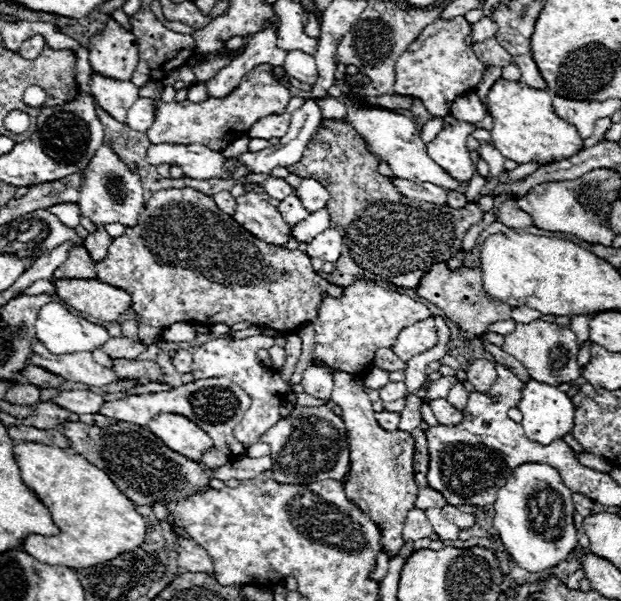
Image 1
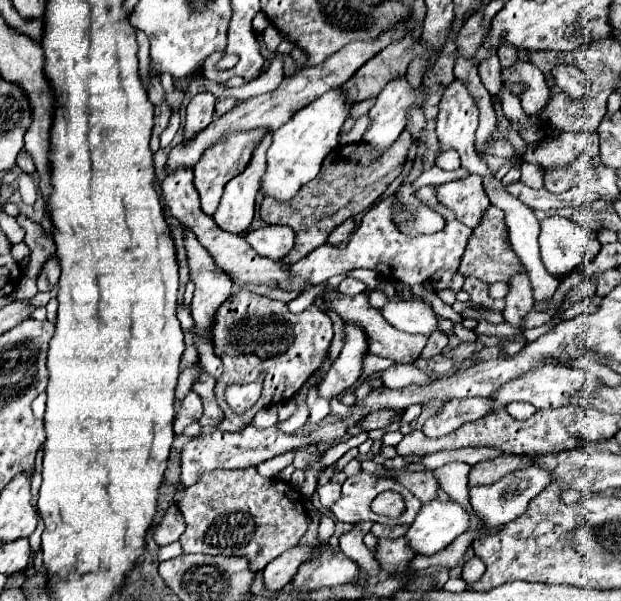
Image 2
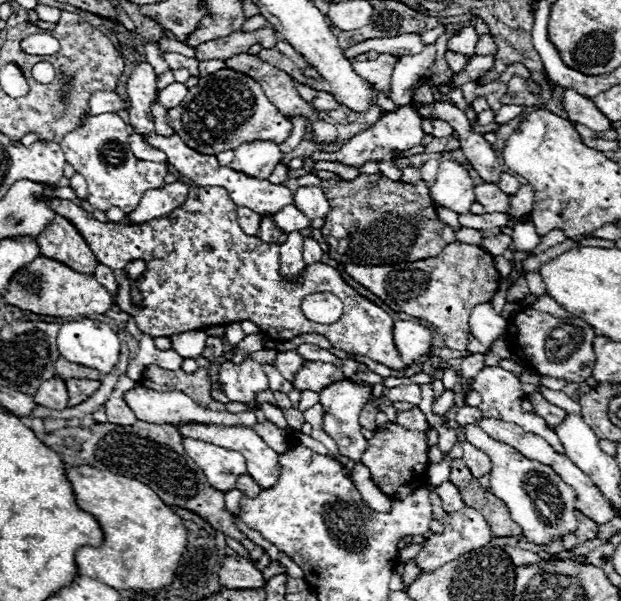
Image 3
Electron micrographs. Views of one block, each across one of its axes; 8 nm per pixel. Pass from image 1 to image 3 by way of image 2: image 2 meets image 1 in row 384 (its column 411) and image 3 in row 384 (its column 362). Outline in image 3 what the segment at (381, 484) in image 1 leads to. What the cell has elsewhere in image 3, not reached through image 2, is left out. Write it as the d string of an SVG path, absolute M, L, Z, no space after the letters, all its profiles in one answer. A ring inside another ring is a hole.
M306 362L302 366L302 370L298 372L298 376L294 378L294 386L298 390L316 390L320 392L322 388L344 380L344 372L328 362Z

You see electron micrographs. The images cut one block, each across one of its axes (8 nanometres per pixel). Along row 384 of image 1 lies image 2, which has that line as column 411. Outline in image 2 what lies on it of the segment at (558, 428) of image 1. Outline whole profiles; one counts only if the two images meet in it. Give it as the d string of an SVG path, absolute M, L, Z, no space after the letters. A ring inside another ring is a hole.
M454 500L426 502L404 534L406 544L422 556L432 556L452 544L468 528L468 512Z

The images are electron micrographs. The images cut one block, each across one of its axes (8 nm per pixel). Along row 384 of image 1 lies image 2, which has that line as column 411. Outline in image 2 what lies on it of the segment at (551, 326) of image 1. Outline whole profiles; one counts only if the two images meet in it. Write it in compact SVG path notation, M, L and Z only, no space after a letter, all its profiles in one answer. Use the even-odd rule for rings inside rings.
M404 538L398 540L378 540L378 550L376 550L376 560L384 570L390 574L404 574L408 560L412 560L412 550L406 546Z

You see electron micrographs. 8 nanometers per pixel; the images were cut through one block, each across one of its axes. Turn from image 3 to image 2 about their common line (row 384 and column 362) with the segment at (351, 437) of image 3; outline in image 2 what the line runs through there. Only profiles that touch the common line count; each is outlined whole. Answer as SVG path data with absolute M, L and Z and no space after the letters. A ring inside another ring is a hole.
M344 322L344 346L328 370L326 378L320 382L320 396L326 400L340 396L348 390L362 374L362 360L368 352L368 338L362 328L352 322Z

